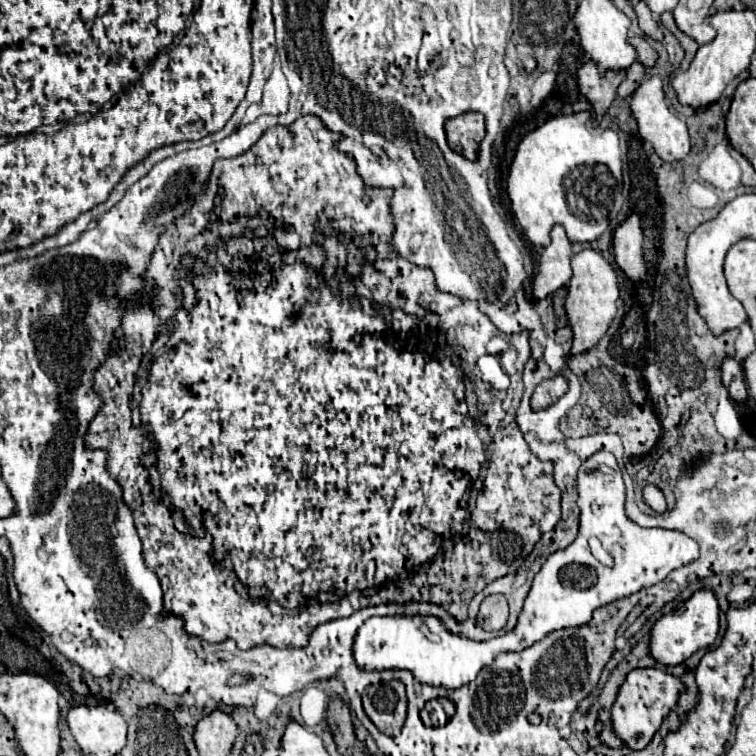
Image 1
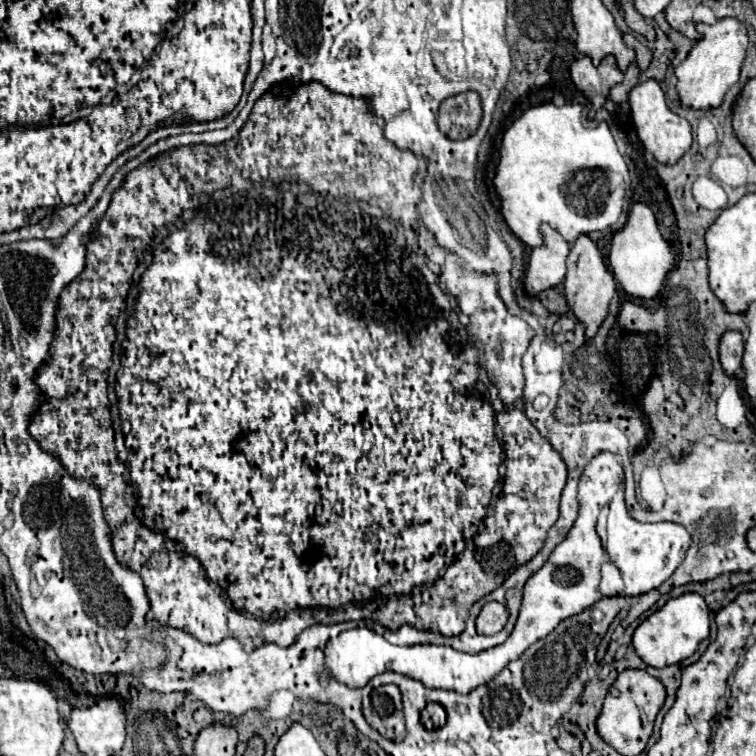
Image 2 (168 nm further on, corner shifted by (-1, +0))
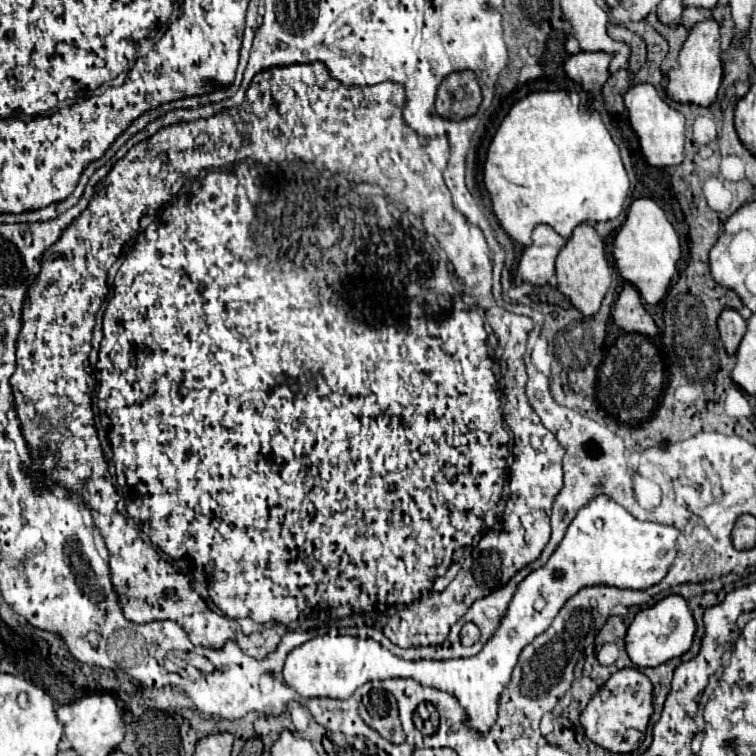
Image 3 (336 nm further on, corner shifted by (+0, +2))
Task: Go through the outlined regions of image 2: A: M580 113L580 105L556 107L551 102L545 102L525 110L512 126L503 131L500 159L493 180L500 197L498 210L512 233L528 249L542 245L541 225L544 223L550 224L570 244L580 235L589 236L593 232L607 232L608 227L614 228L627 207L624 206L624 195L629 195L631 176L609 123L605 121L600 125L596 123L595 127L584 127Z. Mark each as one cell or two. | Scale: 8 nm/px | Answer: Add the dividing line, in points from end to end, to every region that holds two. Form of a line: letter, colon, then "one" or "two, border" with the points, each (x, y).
A: one

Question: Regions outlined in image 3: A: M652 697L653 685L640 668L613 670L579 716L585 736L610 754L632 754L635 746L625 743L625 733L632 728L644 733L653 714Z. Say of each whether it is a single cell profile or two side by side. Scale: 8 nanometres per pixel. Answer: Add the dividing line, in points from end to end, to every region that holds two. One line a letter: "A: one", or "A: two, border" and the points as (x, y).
A: one

